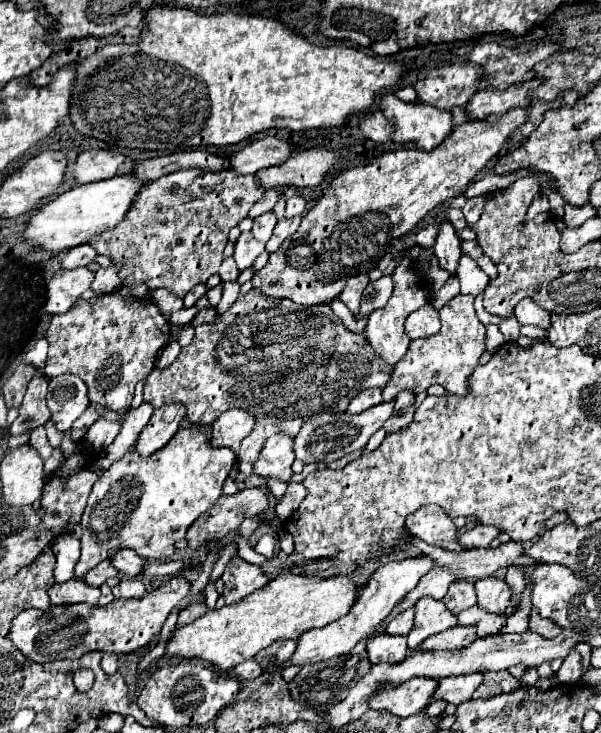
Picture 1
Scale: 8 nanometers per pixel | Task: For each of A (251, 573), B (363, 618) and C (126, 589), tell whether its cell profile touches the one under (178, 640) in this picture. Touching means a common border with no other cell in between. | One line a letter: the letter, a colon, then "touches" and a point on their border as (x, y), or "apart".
A: touches (250, 593)
B: touches (335, 620)
C: apart

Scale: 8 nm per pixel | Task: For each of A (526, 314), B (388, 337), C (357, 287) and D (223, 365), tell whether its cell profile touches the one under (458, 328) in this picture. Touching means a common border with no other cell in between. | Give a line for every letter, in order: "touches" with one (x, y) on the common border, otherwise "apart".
A: apart
B: touches (405, 354)
C: apart
D: touches (390, 378)

